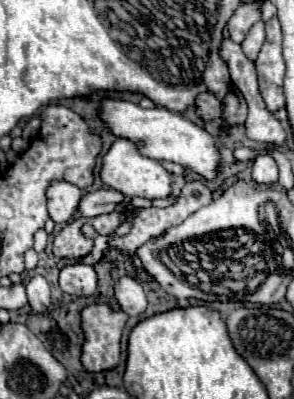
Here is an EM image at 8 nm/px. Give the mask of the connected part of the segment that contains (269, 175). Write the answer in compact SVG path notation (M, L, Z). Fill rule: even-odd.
M260 155L254 159L252 179L258 185L274 185L278 181L278 167L270 155Z

